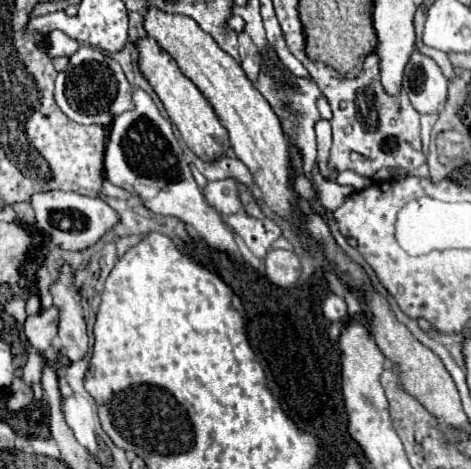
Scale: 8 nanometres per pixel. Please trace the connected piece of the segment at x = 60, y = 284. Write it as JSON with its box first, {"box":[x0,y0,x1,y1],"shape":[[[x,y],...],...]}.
{"box":[52,266,88,362],"shape":[[[62,266],[60,280],[52,286],[54,304],[60,308],[60,342],[64,354],[78,362],[88,354],[88,334],[80,306],[80,292],[74,288],[74,276],[68,266]]]}

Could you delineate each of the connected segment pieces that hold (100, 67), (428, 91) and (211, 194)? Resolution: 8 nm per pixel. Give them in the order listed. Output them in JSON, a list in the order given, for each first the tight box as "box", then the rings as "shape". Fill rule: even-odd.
[{"box":[56,46,134,128],"shape":[[[80,46],[70,58],[68,68],[56,78],[56,102],[60,110],[78,124],[100,124],[106,128],[112,118],[132,108],[132,92],[134,88],[128,84],[120,64],[94,46]]]},{"box":[402,52,448,114],"shape":[[[414,52],[404,70],[402,90],[420,114],[438,114],[448,98],[448,80],[434,60]]]},{"box":[204,178,242,214],"shape":[[[232,178],[222,182],[208,182],[204,188],[204,198],[220,214],[232,214],[242,208],[238,200],[238,182]]]}]

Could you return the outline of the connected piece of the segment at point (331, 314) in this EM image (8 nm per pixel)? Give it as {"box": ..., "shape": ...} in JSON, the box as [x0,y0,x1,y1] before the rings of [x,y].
{"box":[322,294,346,322],"shape":[[[330,294],[322,304],[322,312],[324,312],[326,320],[330,320],[330,322],[338,322],[338,320],[346,318],[346,302],[344,302],[344,298],[336,296],[336,294]]]}

